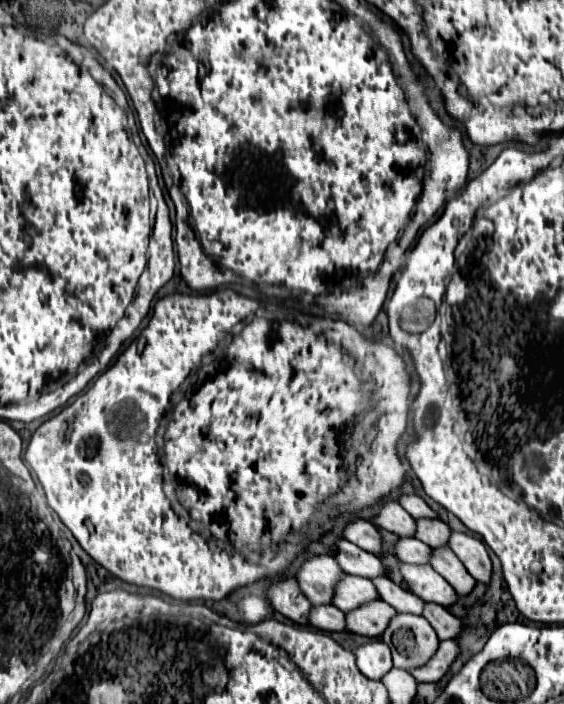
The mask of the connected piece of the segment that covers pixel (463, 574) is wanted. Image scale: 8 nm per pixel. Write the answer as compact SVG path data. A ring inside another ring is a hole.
M449 546L431 548L429 564L437 574L441 574L453 586L453 590L459 596L467 596L471 592L471 588L475 586L475 580L465 570L465 566L457 560L457 556L453 554L453 550Z

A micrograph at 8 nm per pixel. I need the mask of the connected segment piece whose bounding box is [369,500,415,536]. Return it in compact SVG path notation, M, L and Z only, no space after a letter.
M391 500L385 502L381 506L381 512L373 516L369 522L397 536L413 536L413 528L415 528L415 520L399 506L399 502L391 502Z

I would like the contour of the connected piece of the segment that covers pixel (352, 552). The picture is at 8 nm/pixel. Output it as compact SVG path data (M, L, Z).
M339 540L339 550L333 552L337 564L341 566L341 570L345 570L347 574L355 574L355 576L363 576L363 578L373 578L373 576L383 576L383 568L381 562L375 554L361 550L359 546L347 542L347 540Z

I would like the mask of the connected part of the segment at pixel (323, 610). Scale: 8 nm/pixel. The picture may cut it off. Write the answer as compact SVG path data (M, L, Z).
M331 604L311 606L309 626L327 630L327 632L339 632L339 630L345 630L345 618L343 618L343 612L339 608L333 608Z

